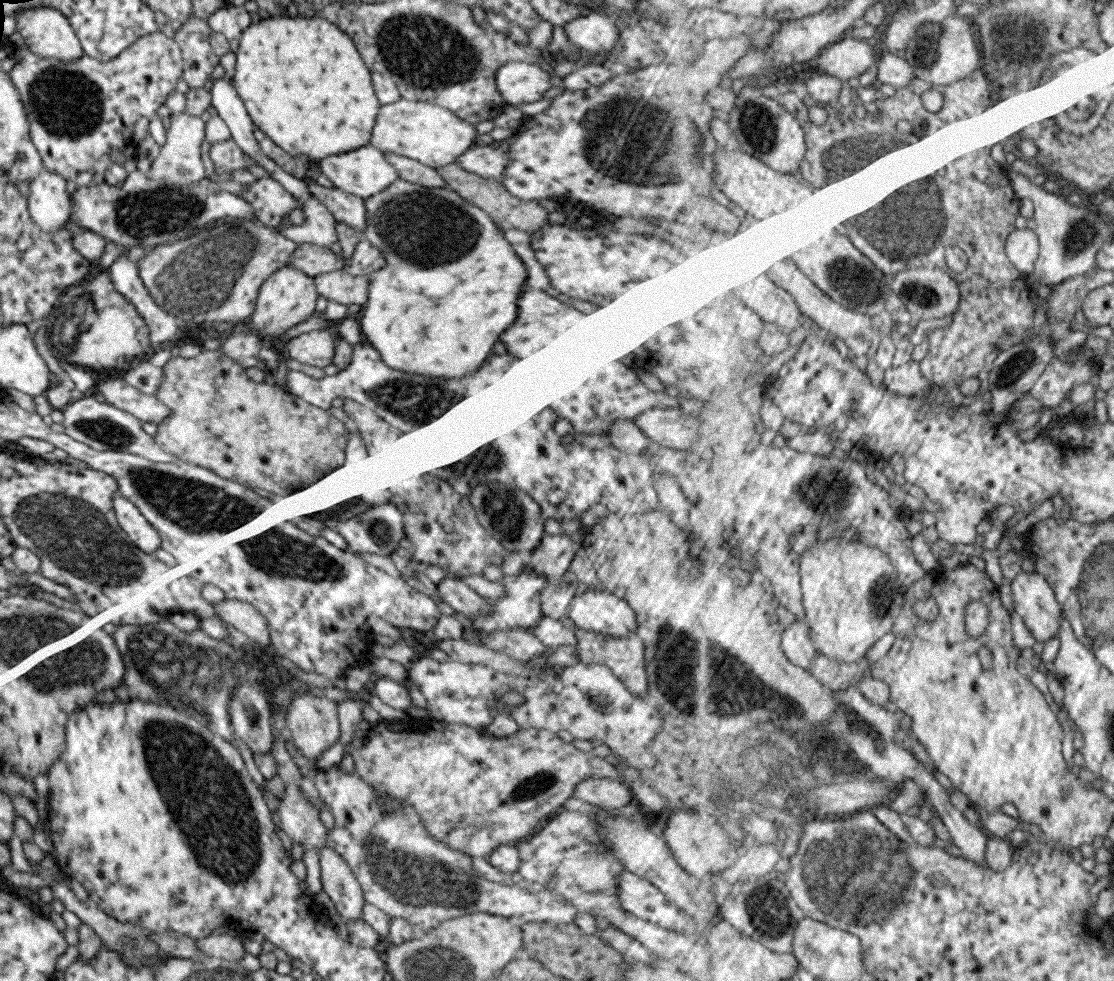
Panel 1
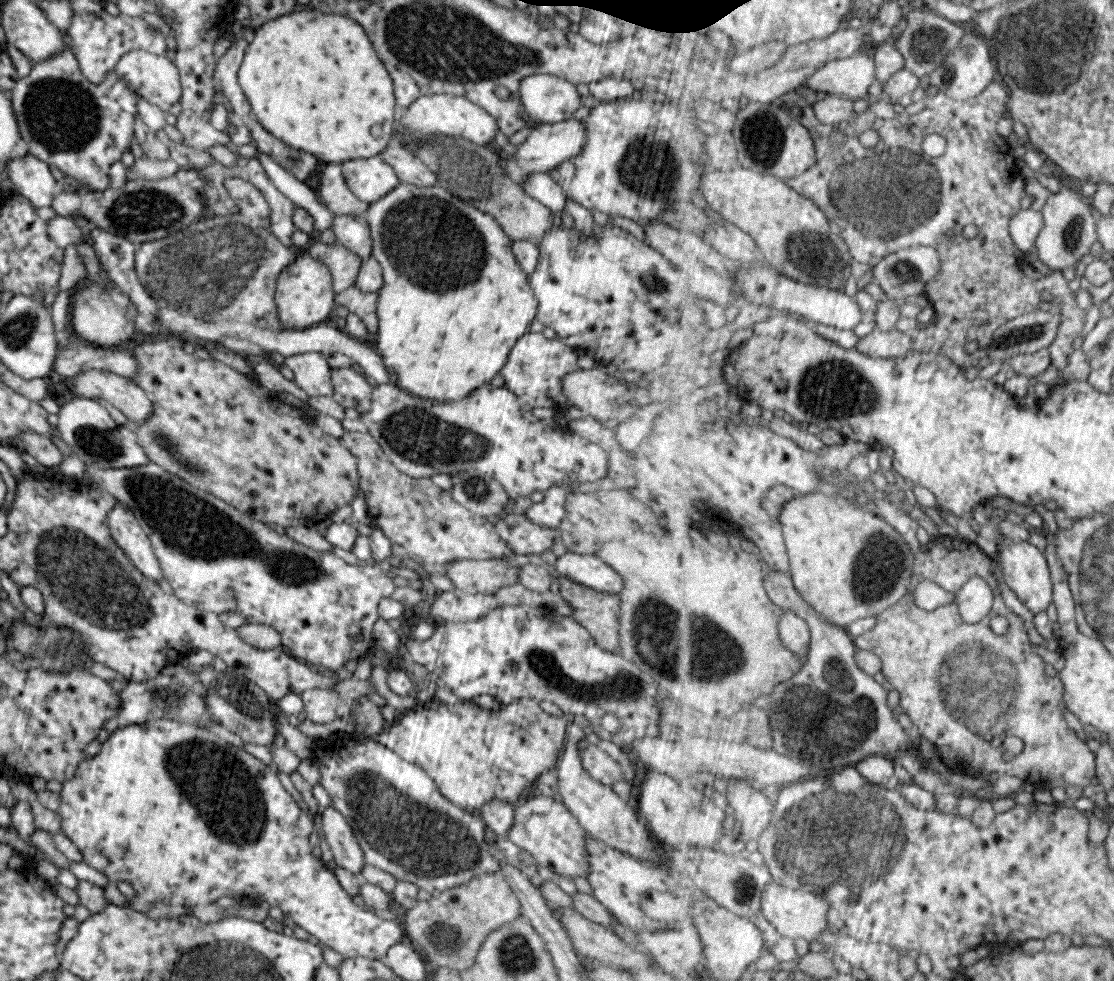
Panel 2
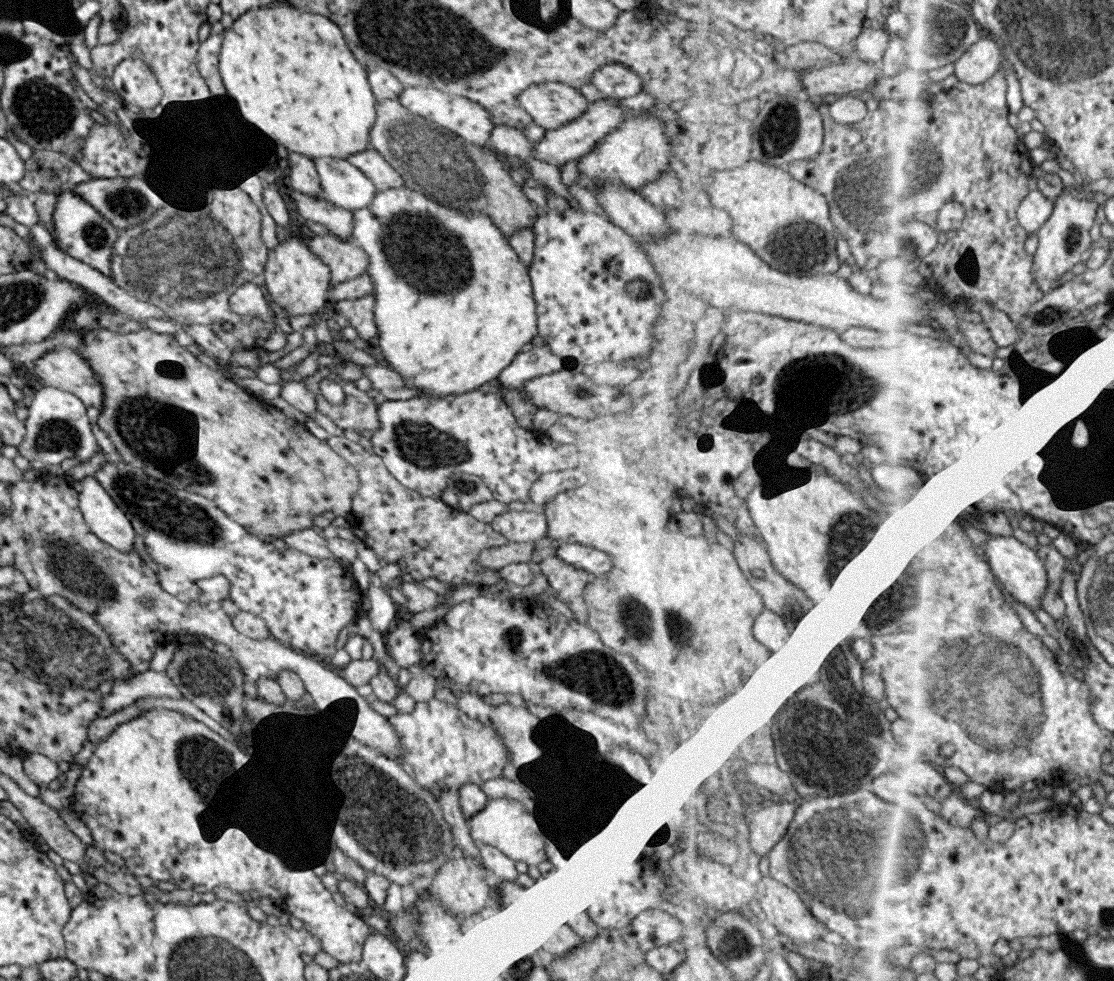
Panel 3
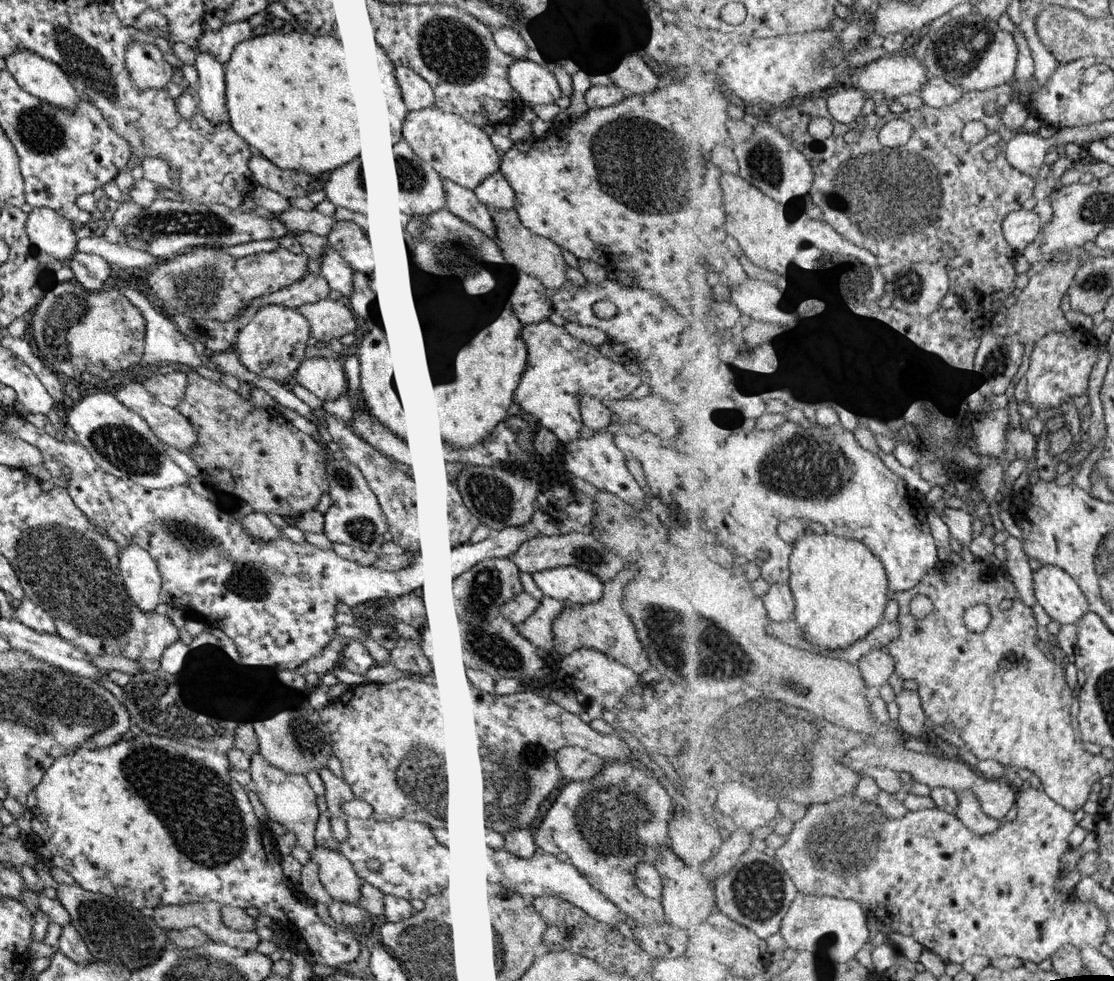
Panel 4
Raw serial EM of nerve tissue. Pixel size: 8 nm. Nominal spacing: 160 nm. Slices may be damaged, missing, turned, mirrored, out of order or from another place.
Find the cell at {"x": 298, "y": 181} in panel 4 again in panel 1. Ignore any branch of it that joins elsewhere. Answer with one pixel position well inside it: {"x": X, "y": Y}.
{"x": 296, "y": 165}

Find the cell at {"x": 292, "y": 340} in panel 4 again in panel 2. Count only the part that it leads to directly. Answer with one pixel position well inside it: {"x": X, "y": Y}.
{"x": 304, "y": 296}

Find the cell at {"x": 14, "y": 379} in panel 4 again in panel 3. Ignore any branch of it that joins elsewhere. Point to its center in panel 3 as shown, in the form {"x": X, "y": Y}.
{"x": 21, "y": 308}

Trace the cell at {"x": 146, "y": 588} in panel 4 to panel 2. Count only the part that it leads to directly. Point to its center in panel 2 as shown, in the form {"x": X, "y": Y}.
{"x": 124, "y": 529}

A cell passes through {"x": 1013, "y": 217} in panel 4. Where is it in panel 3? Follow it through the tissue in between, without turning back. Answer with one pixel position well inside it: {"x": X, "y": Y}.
{"x": 1038, "y": 210}

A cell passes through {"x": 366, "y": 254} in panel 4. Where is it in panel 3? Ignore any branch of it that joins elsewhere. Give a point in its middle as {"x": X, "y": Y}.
{"x": 301, "y": 171}

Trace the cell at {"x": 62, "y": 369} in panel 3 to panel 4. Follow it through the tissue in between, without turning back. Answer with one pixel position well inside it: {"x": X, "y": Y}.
{"x": 173, "y": 429}

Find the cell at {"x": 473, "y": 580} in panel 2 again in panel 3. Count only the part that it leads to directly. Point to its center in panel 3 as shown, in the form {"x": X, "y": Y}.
{"x": 496, "y": 558}

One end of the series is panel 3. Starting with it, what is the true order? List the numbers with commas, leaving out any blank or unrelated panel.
3, 2, 1, 4

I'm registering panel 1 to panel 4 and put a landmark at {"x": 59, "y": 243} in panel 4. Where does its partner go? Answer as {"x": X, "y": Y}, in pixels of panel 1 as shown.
{"x": 75, "y": 241}

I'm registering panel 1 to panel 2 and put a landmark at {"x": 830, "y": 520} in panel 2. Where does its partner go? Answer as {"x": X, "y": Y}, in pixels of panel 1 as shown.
{"x": 848, "y": 543}

